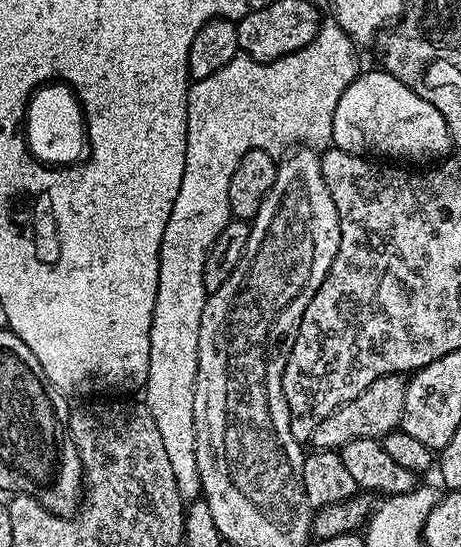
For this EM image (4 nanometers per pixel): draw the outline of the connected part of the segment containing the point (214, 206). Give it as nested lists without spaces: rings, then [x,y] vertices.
[[[328,19],[321,24],[316,33],[316,37],[306,47],[294,51],[285,57],[279,57],[277,61],[256,61],[247,55],[238,55],[226,63],[214,75],[206,75],[206,79],[192,81],[188,87],[188,126],[186,127],[186,171],[182,171],[182,187],[178,187],[178,199],[174,199],[174,211],[170,211],[170,223],[166,223],[166,235],[162,235],[162,247],[160,248],[160,266],[158,267],[158,295],[154,303],[154,315],[152,316],[152,326],[150,327],[150,367],[146,378],[146,389],[148,385],[148,397],[146,404],[148,410],[154,415],[158,423],[158,431],[162,431],[162,443],[166,446],[166,455],[170,458],[170,468],[174,470],[174,479],[178,483],[178,495],[183,497],[185,502],[191,503],[201,496],[200,476],[198,475],[198,451],[196,450],[196,428],[194,427],[194,387],[196,386],[196,372],[198,371],[198,331],[200,330],[200,320],[204,310],[204,302],[208,299],[208,288],[204,286],[204,268],[206,267],[206,255],[210,247],[218,239],[218,235],[228,226],[230,214],[230,175],[234,175],[234,167],[246,155],[246,151],[251,149],[268,149],[270,143],[267,137],[289,137],[300,147],[308,146],[317,151],[323,150],[331,142],[332,128],[334,127],[334,107],[338,107],[338,99],[346,87],[358,76],[356,69],[357,46],[348,38],[346,31],[341,25],[337,25],[335,20]]]

